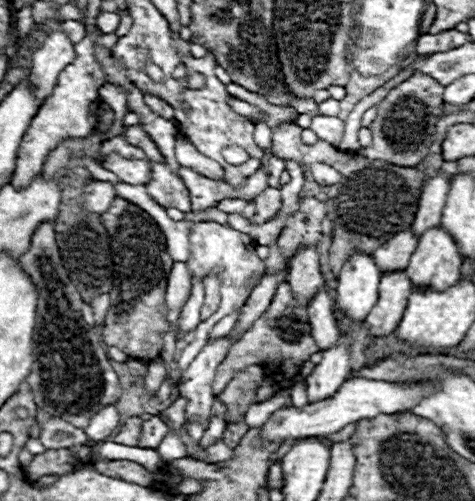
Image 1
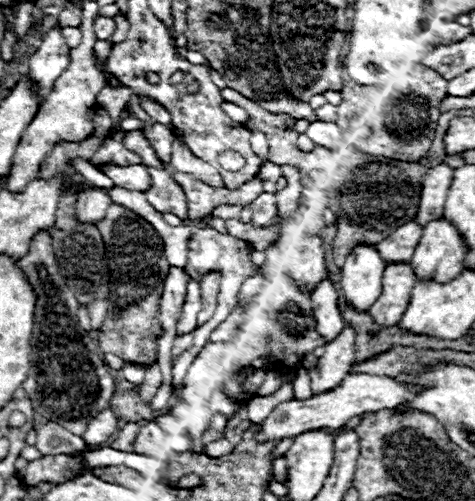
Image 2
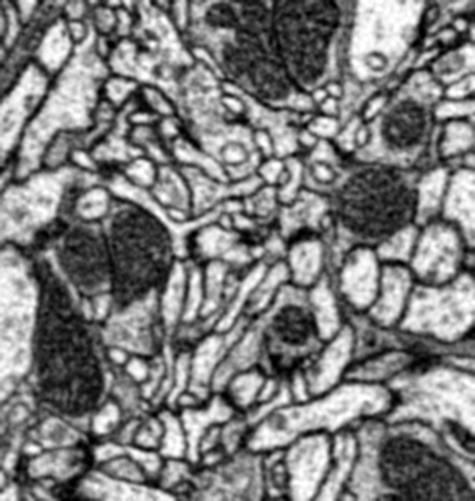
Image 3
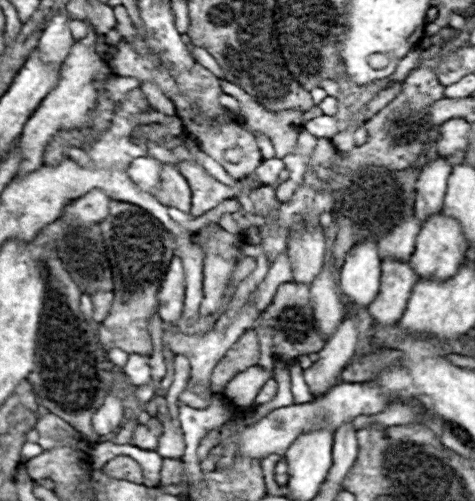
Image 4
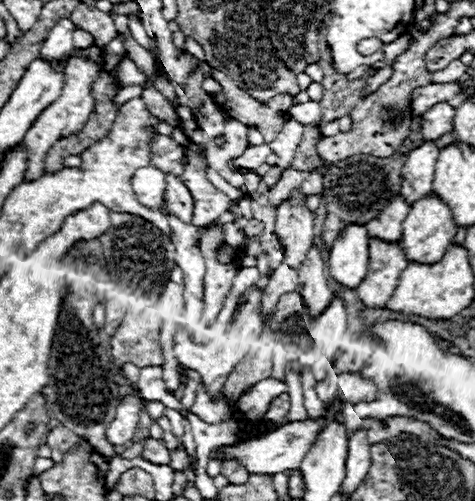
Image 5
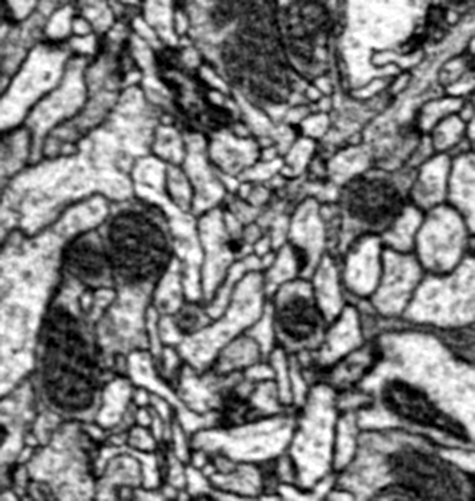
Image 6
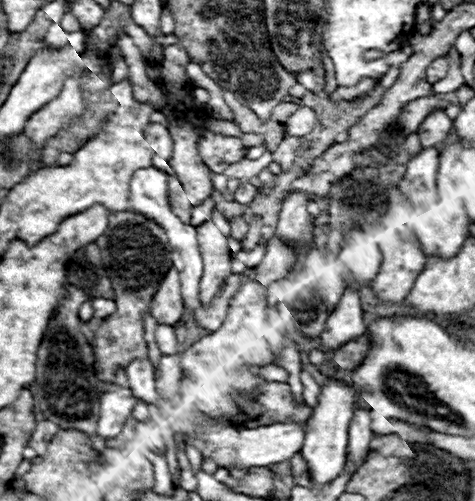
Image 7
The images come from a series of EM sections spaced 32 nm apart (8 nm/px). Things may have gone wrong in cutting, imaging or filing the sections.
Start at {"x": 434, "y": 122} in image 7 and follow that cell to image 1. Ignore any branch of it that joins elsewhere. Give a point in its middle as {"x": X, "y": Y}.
{"x": 463, "y": 140}

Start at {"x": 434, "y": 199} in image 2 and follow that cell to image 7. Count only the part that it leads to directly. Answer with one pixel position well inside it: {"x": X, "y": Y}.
{"x": 419, "y": 184}

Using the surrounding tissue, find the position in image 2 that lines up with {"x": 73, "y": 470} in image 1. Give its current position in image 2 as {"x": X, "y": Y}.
{"x": 70, "y": 476}

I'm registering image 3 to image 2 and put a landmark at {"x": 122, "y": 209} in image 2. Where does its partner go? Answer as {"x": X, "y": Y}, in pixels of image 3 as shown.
{"x": 125, "y": 203}

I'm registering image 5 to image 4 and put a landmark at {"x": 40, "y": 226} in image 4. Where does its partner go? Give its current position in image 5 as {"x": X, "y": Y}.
{"x": 41, "y": 237}

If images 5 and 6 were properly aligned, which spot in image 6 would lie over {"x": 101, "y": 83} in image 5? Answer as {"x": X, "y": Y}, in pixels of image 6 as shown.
{"x": 100, "y": 72}

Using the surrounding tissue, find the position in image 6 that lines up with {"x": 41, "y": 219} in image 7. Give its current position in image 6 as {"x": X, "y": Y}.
{"x": 42, "y": 208}

